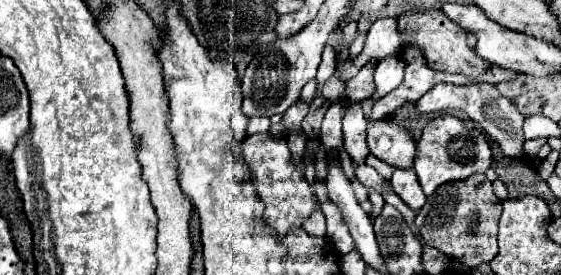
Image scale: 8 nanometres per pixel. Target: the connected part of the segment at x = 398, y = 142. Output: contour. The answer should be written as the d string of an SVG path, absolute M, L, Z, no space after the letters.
M363 99L359 103L361 103L365 119L367 119L369 151L377 159L387 163L389 167L411 169L415 163L415 157L417 157L417 141L413 139L413 135L389 119L373 121L371 119L373 99Z

